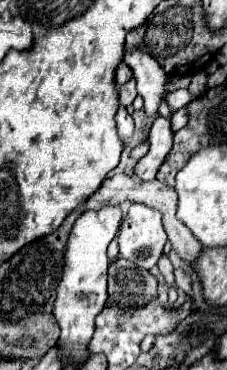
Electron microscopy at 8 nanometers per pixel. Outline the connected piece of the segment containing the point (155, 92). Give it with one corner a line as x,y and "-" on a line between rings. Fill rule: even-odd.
137,49
137,51
125,53
123,61
133,71
133,77
137,81
137,93
145,101
147,117
155,115
163,97
165,97
165,93
167,93
167,85
169,85
171,77
165,75
163,67
145,51

